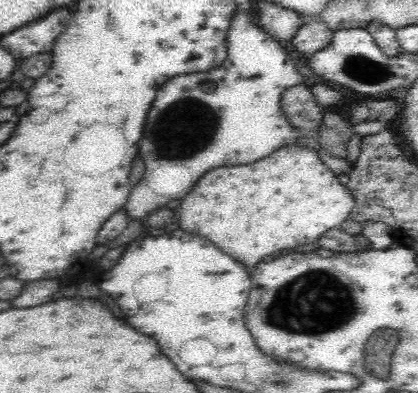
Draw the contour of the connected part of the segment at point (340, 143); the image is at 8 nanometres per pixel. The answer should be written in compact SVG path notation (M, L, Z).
M324 107L323 119L321 119L320 135L317 140L321 147L336 158L345 158L347 155L347 143L354 134L353 124L336 112L326 111Z

